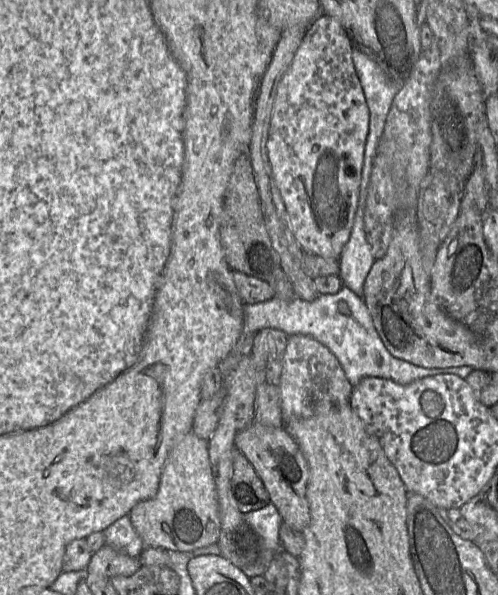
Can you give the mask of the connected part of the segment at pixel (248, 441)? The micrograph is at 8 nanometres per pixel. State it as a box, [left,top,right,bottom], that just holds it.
[234,420,310,532]

